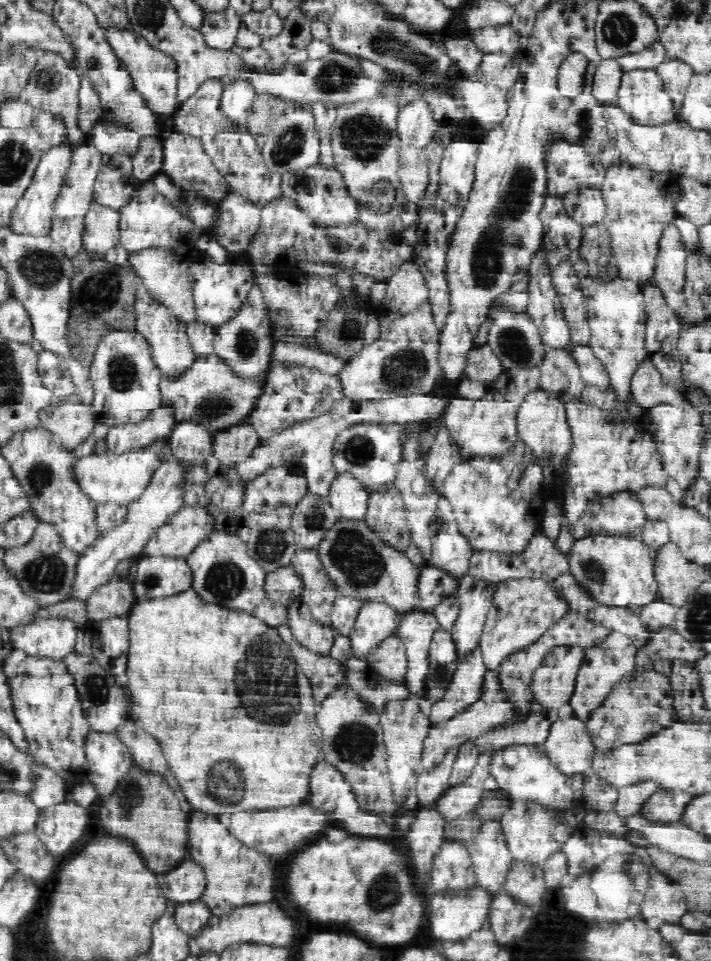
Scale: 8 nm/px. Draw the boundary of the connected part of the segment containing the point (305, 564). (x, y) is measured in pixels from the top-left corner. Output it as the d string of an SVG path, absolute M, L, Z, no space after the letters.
M299 547L291 558L291 569L301 580L301 595L310 605L316 620L332 627L331 610L336 596L340 596L333 584L329 582L316 549Z

